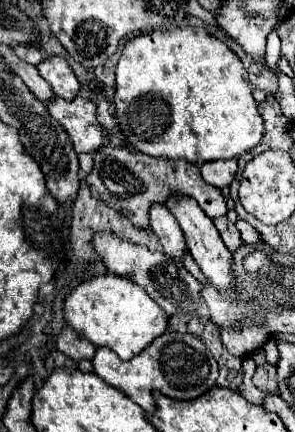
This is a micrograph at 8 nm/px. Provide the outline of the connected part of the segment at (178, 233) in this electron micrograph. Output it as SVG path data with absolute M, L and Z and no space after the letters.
M163 205L151 207L151 229L159 237L165 255L169 255L175 261L183 261L183 257L189 253L183 231L175 217Z

